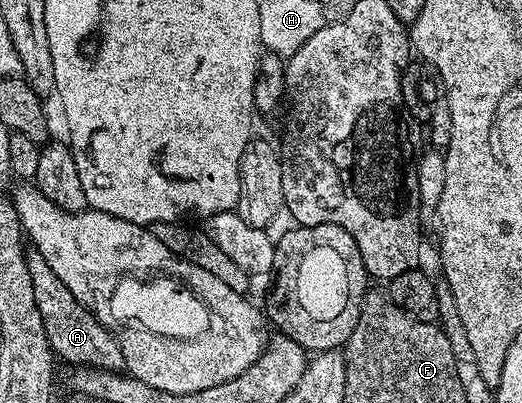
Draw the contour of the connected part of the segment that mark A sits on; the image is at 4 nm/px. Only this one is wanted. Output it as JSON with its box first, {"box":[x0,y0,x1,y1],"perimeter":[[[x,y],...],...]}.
{"box":[27,250,124,370],"perimeter":[[[35,250],[27,253],[27,268],[30,269],[30,284],[34,284],[34,300],[38,304],[38,312],[42,312],[42,324],[46,324],[48,343],[52,345],[53,355],[64,362],[73,362],[76,368],[94,370],[124,370],[124,357],[115,336],[100,323],[88,309],[83,306],[58,280],[54,268],[46,264],[45,258]]]}

